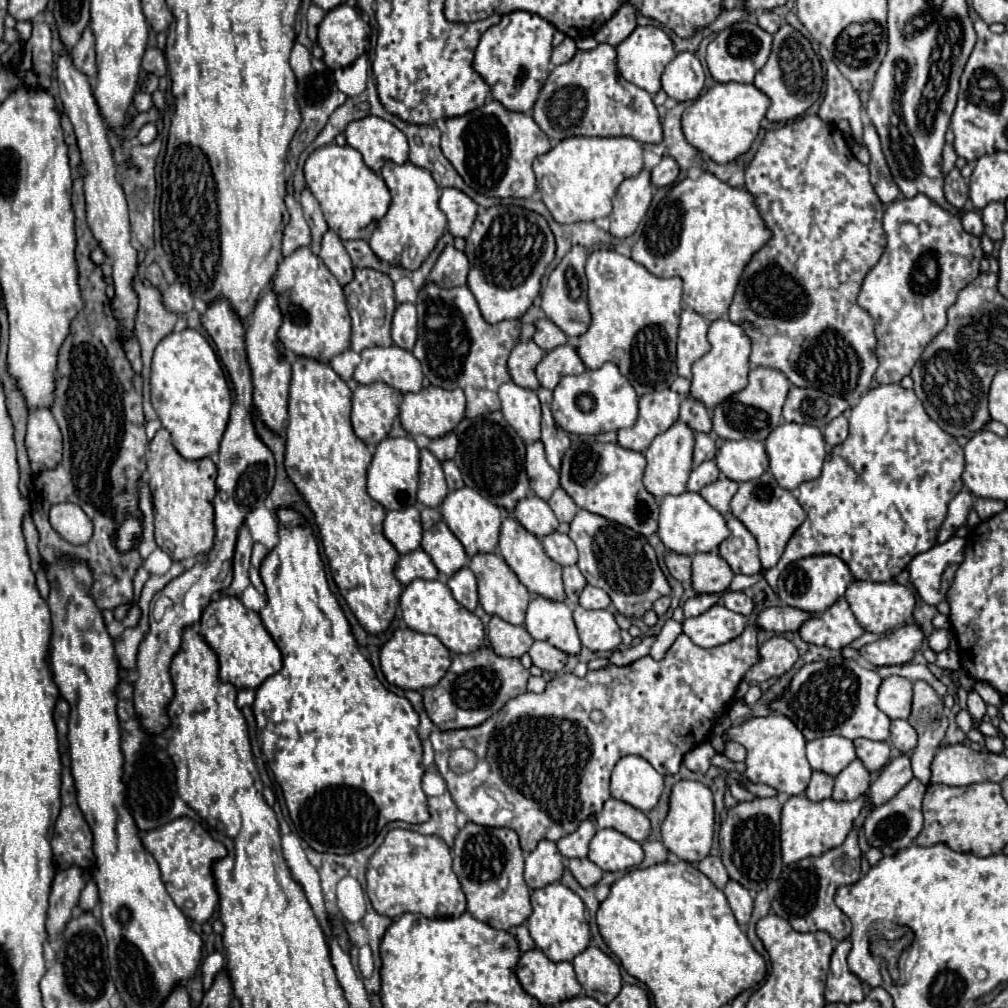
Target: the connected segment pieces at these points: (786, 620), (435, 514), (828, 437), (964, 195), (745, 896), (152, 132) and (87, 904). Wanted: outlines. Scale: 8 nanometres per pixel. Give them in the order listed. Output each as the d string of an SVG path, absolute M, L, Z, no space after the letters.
M776 606L776 608L762 610L758 624L764 630L774 630L778 634L784 634L784 632L798 632L800 626L810 618L816 618L816 614L792 606Z
M424 508L422 510L422 528L430 530L436 522L440 522L440 512L436 508Z
M846 416L834 418L834 420L826 426L826 430L824 430L824 440L826 440L828 446L838 446L838 444L842 444L842 442L846 440L846 436L848 436L848 420L846 420Z
M954 168L948 176L946 176L946 182L944 182L944 196L946 200L956 206L956 208L964 208L966 202L968 202L968 186L966 186L966 180L962 178L960 170Z
M730 880L724 888L724 894L728 898L728 904L736 916L736 922L740 926L746 926L750 916L752 916L752 896L746 892L746 888L742 888L740 884L734 884L734 880Z
M150 122L150 124L144 124L142 128L140 128L140 132L138 132L138 140L140 140L140 144L152 144L154 142L154 138L156 138L156 126Z
M90 880L90 882L86 884L82 896L80 896L80 908L82 908L82 910L92 910L92 908L96 906L96 902L98 902L98 888L96 888L96 884Z

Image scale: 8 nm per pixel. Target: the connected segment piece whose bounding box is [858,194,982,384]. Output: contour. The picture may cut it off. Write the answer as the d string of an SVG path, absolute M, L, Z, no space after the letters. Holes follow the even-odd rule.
M918 194L914 198L902 198L886 206L884 232L888 236L888 244L878 264L866 274L858 296L858 304L864 310L868 310L876 322L876 338L878 338L876 356L880 366L874 378L880 384L896 384L910 374L910 368L916 364L926 344L946 326L946 310L950 304L954 304L958 292L964 290L980 274L978 266L982 258L982 248L980 248L980 238L968 234L962 228L958 216L938 206L926 194ZM906 222L912 222L920 228L920 238L914 244L904 244L900 238L900 226Z

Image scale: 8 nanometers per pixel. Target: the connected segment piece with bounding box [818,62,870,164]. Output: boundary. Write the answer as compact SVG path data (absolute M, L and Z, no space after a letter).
M834 62L826 64L826 96L820 104L818 116L824 122L840 122L846 120L852 128L854 138L860 142L862 150L856 156L862 164L870 162L870 156L862 144L862 120L860 120L860 100L850 82L838 72Z

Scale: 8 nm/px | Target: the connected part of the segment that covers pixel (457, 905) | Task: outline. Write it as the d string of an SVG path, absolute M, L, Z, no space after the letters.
M394 828L370 858L366 870L366 894L374 910L388 918L418 912L426 918L456 918L466 912L466 898L452 870L452 854L438 836L422 836L412 830Z

